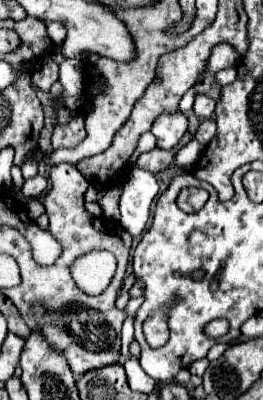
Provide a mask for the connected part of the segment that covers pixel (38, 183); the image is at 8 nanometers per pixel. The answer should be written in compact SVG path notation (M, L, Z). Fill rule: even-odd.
M37 174L35 178L25 180L21 192L25 192L29 198L33 198L33 196L39 196L39 194L45 190L45 186L47 186L47 178L41 176L41 174Z

